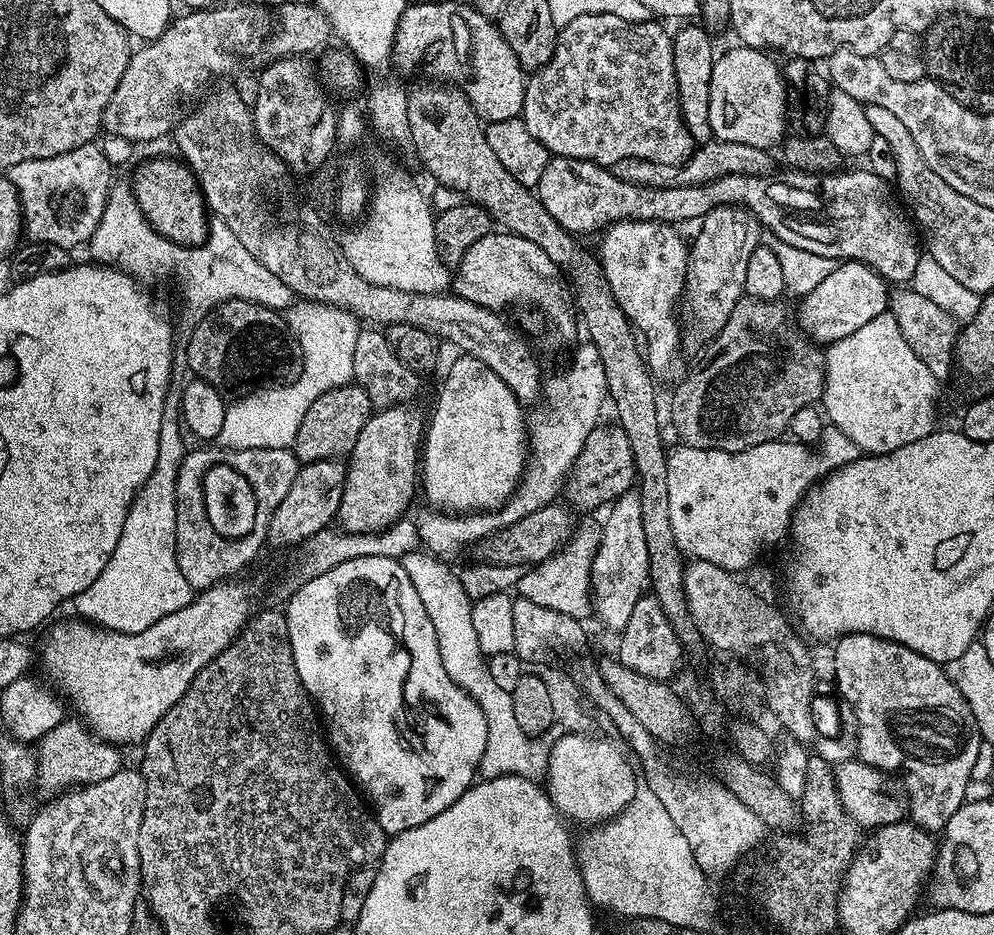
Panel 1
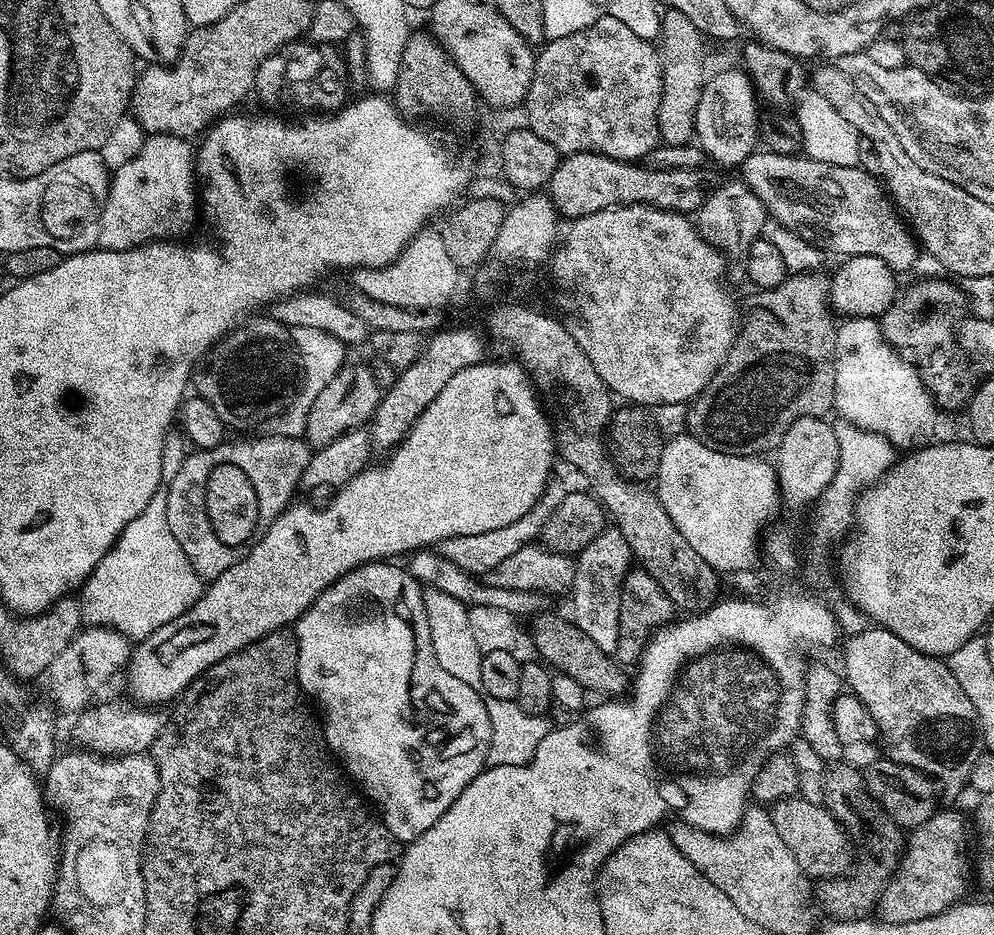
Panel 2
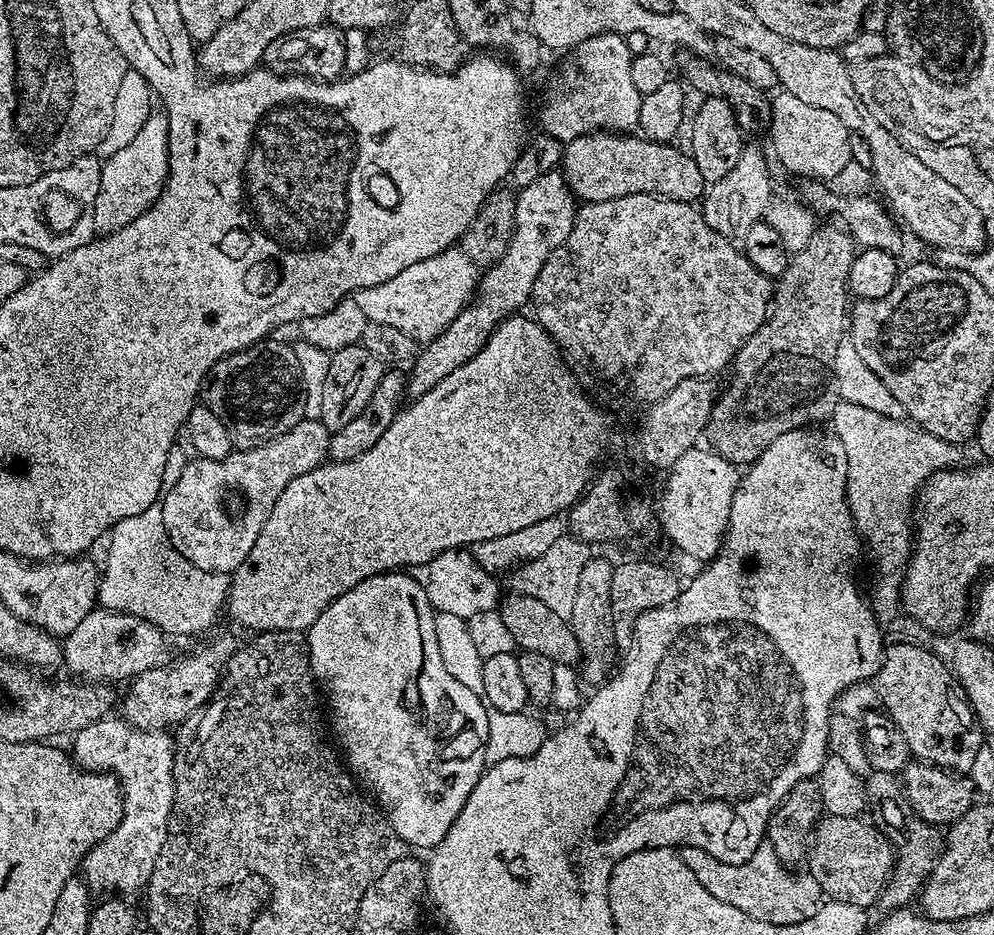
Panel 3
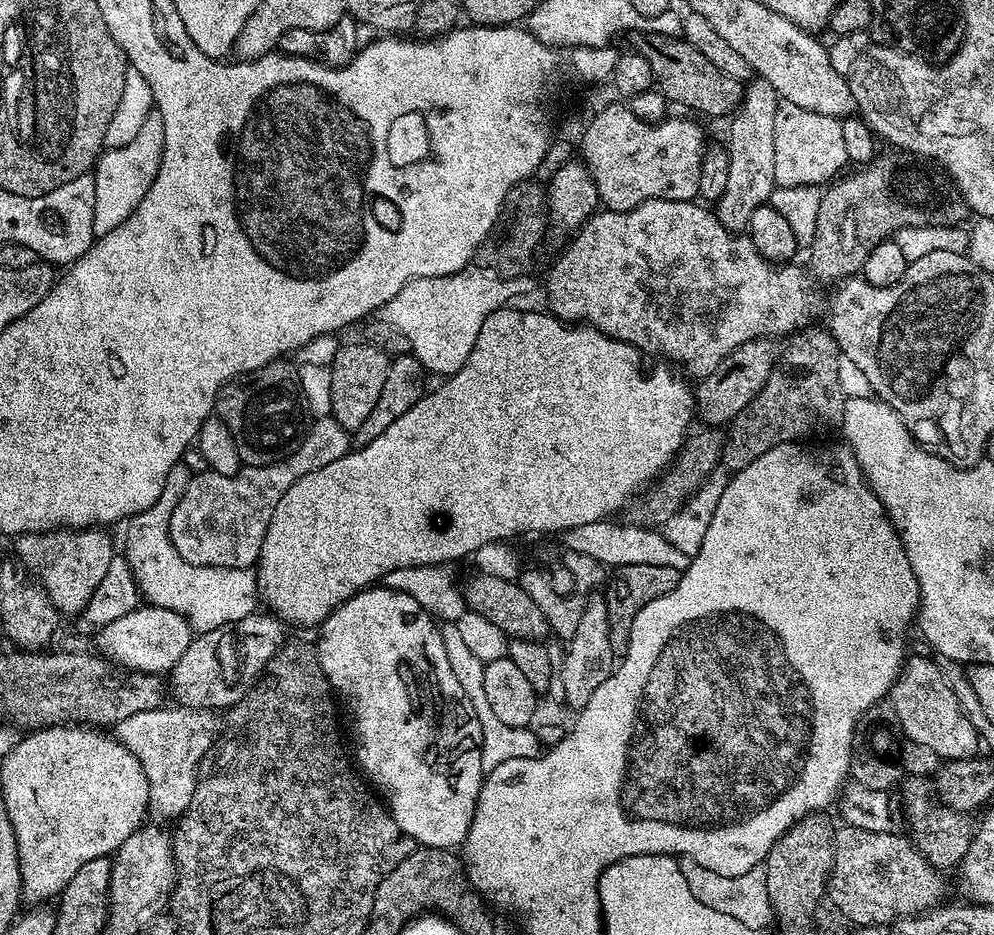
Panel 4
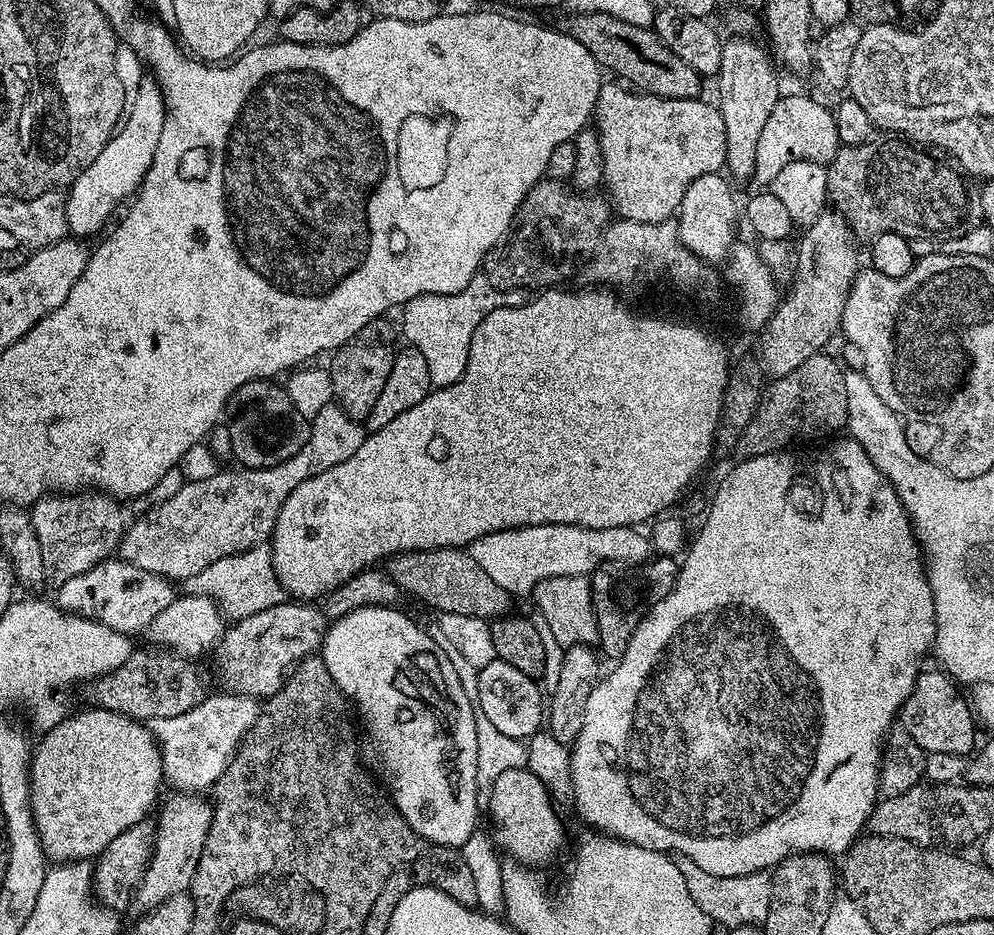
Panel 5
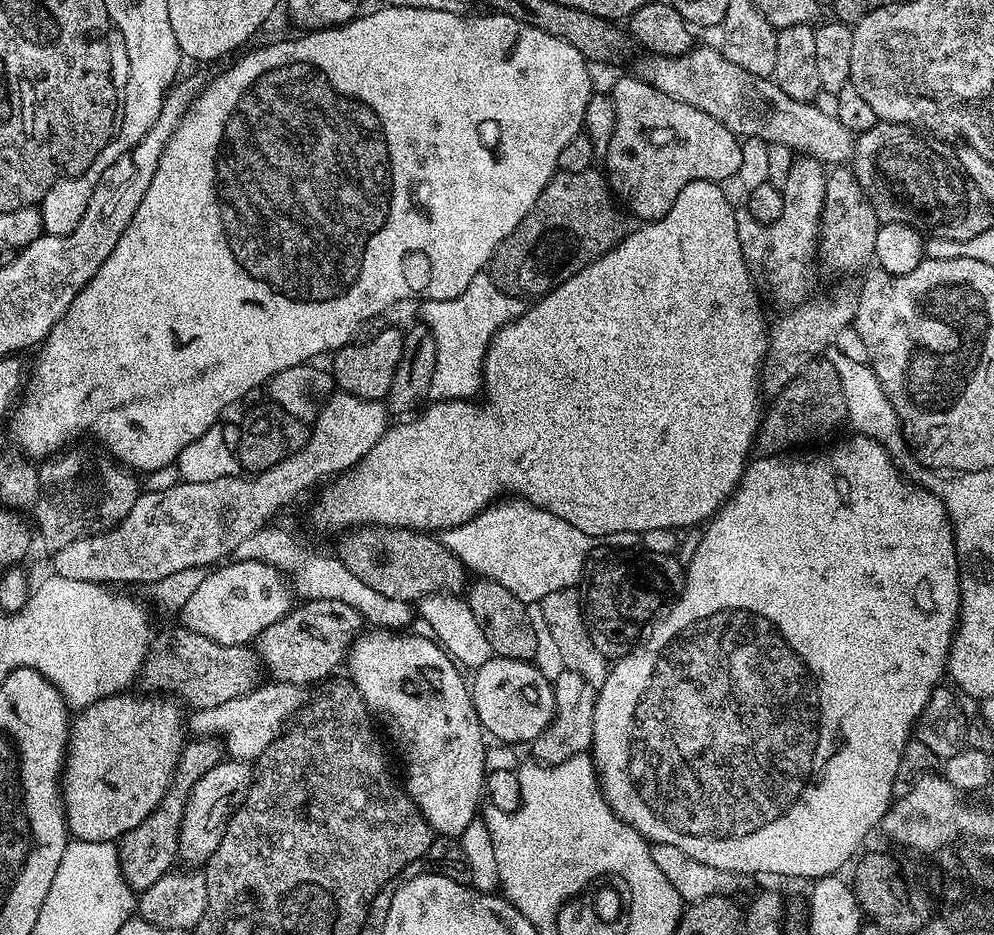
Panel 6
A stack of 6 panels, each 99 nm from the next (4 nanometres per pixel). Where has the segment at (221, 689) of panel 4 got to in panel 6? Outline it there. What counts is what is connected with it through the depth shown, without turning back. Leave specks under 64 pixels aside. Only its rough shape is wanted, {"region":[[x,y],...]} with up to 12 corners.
{"region":[[304,600],[254,641],[281,684],[327,681],[366,624]]}

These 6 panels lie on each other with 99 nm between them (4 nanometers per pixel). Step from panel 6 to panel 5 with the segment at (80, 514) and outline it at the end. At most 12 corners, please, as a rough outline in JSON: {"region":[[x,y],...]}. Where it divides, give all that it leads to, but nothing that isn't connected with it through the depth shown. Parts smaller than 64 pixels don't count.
{"region":[[99,490],[31,505],[44,571],[85,574],[119,549],[121,501]]}

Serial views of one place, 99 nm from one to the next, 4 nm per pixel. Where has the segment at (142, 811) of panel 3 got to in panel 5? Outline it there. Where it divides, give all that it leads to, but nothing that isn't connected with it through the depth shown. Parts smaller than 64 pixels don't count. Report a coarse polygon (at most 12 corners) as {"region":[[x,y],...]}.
{"region":[[209,694],[151,721],[172,790],[211,789],[258,715]]}

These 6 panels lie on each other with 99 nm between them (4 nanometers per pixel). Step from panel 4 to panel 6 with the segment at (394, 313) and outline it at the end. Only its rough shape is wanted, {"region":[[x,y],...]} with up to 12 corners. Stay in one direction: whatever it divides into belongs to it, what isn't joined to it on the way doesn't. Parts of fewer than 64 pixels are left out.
{"region":[[487,274],[423,301],[436,343],[433,401],[473,399],[498,329],[521,297]]}

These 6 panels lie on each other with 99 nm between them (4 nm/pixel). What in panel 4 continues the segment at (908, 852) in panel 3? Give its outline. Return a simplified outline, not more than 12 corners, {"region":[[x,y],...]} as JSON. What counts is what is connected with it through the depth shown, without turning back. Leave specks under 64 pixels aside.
{"region":[[923,776],[903,781],[912,843],[935,868],[964,861],[977,825]]}

